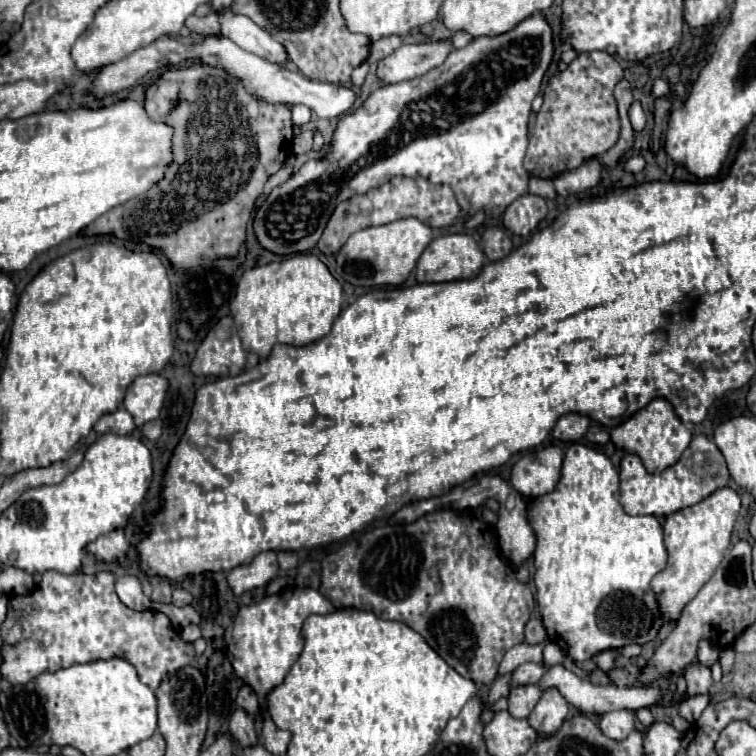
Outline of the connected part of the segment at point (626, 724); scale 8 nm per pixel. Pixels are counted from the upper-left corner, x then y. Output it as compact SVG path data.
M615 710L615 712L607 712L607 714L601 718L599 728L601 728L601 732L603 732L607 738L613 738L613 740L625 740L627 734L635 728L633 712L631 712L631 710Z

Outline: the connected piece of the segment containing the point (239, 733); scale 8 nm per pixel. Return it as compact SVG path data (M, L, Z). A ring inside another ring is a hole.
M237 708L237 710L233 712L233 716L231 716L231 720L229 720L229 732L231 732L231 736L233 736L243 748L257 744L255 720L253 720L249 714L245 714L245 710L241 710L241 708Z

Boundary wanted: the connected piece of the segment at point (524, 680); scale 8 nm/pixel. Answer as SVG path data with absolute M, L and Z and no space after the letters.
M525 662L513 672L513 686L521 684L539 684L541 676L545 674L547 666L545 664L535 664L535 662Z

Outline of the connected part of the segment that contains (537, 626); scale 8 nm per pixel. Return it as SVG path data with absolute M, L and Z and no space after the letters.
M531 618L525 626L525 642L527 644L541 644L547 640L547 632L539 618Z

